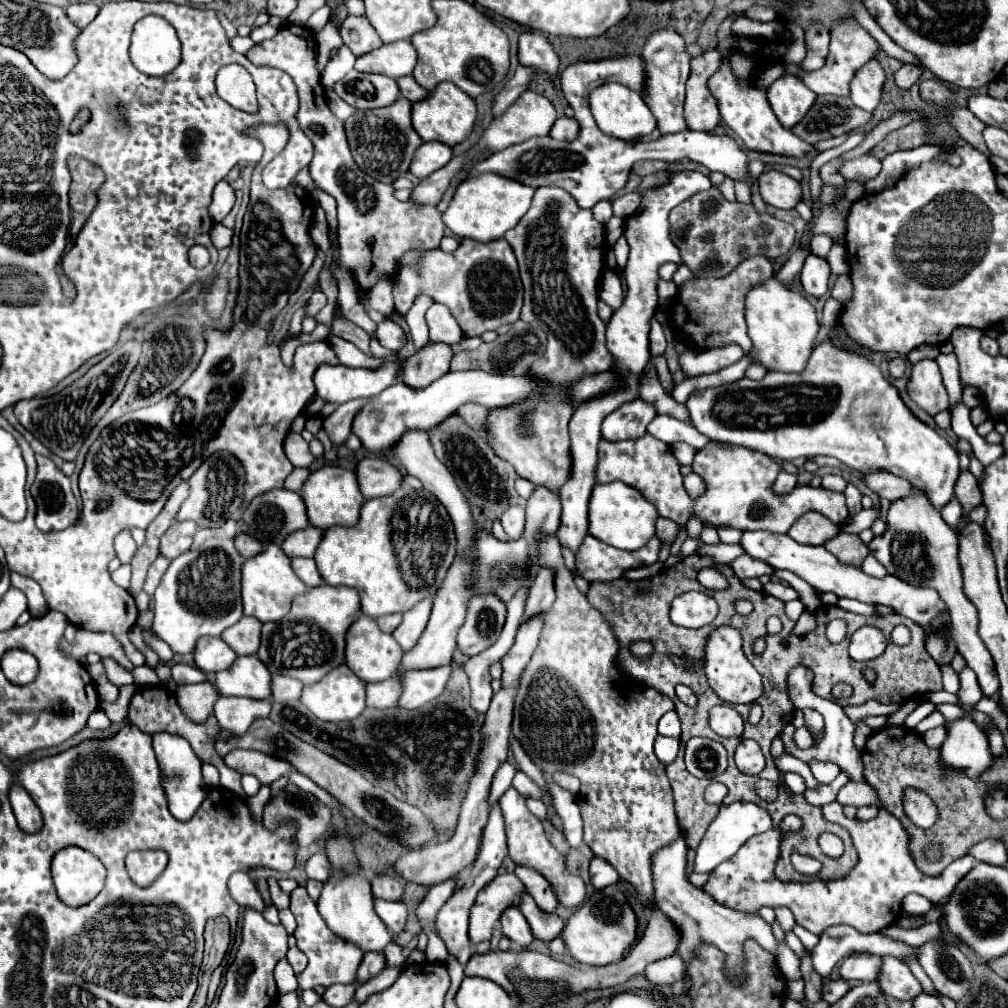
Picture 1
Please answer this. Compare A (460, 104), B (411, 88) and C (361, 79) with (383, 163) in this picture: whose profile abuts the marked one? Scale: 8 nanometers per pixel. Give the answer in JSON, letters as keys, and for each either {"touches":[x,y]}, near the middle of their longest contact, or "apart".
{"A":{"touches":[412,124]},"B":{"touches":[406,98]},"C":{"touches":[377,107]}}

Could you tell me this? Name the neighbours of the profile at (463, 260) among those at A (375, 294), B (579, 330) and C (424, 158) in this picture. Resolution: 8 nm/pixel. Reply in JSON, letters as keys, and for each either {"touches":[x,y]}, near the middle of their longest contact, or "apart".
{"A":{"touches":[392,297]},"B":{"touches":[516,260]},"C":"apart"}

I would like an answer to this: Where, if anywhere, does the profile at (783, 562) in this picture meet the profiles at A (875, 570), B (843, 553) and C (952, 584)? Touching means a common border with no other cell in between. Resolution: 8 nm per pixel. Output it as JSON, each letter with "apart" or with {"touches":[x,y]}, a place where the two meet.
{"A":{"touches":[872,575]},"B":{"touches":[840,559]},"C":{"touches":[922,585]}}

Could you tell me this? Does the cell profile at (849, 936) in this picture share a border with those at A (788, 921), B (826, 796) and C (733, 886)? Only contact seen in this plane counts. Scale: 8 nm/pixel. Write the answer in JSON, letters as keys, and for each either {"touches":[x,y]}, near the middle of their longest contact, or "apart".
{"A":"apart","B":"apart","C":{"touches":[851,926]}}

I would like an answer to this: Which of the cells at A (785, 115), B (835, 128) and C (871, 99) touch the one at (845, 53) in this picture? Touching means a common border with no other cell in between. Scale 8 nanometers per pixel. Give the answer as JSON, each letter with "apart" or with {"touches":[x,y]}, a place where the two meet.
{"A":{"touches":[803,82]},"B":{"touches":[834,95]},"C":{"touches":[854,75]}}

